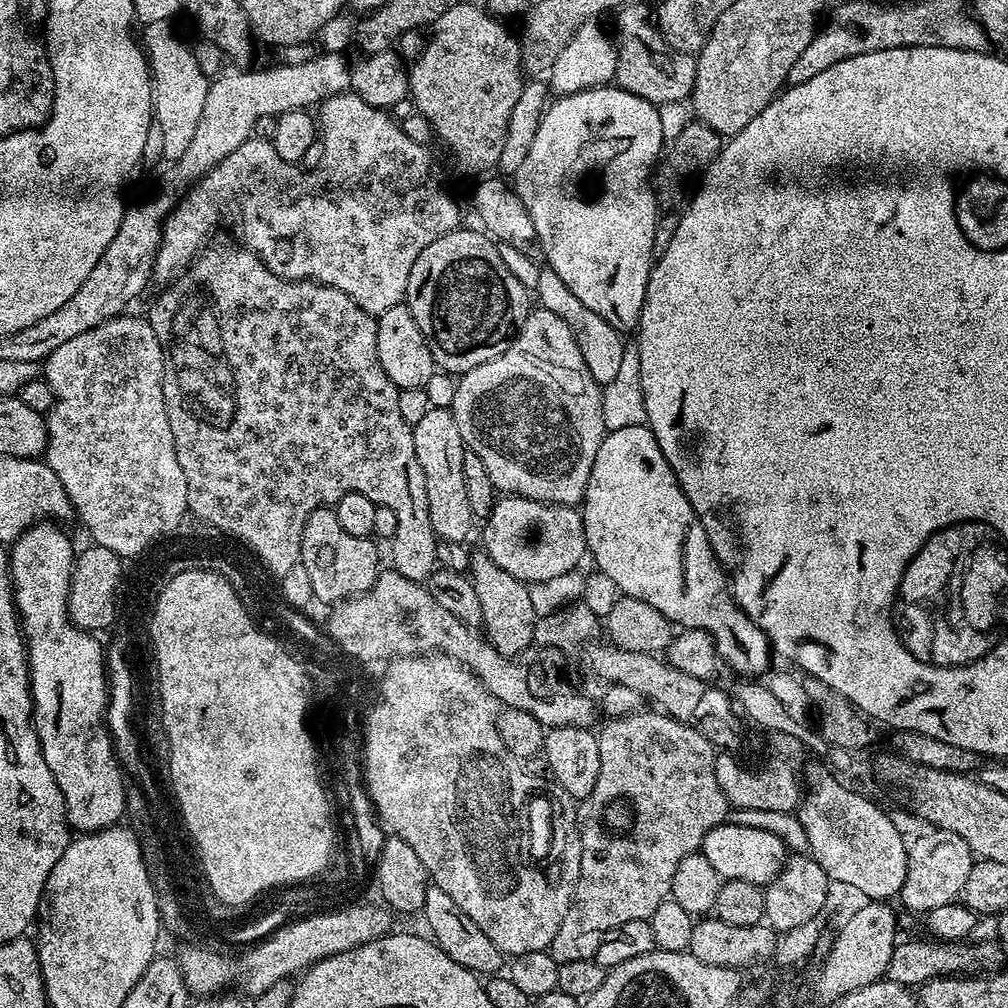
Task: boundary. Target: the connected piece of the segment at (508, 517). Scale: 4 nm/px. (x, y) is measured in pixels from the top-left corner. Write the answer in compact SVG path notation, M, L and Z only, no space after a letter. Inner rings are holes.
M504 494L493 504L483 524L483 551L502 570L527 584L580 568L580 559L586 556L584 517L567 504L546 504L542 500Z

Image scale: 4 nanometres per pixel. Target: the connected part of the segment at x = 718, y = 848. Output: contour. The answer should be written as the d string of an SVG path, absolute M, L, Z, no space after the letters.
M725 822L714 826L700 843L698 849L718 870L721 881L741 880L761 886L771 884L776 876L783 870L786 859L786 849L782 838L778 834L770 834L770 830L754 830L754 826L738 826L731 822Z

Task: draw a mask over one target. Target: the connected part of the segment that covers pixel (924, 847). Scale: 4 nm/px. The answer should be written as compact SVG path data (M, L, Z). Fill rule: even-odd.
M932 828L921 836L911 837L908 844L908 869L902 891L902 901L912 912L927 914L934 906L955 904L963 897L963 887L974 863L966 838L958 838L950 830Z

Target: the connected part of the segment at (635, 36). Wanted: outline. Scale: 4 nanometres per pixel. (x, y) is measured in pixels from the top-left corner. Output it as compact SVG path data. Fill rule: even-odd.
M625 3L624 7L615 13L616 32L614 31L616 44L616 79L615 87L626 90L630 94L638 94L638 98L646 98L654 105L687 101L692 94L694 78L696 77L695 55L687 51L669 50L667 47L656 48L656 44L665 43L664 35L654 23L654 12L644 4Z

